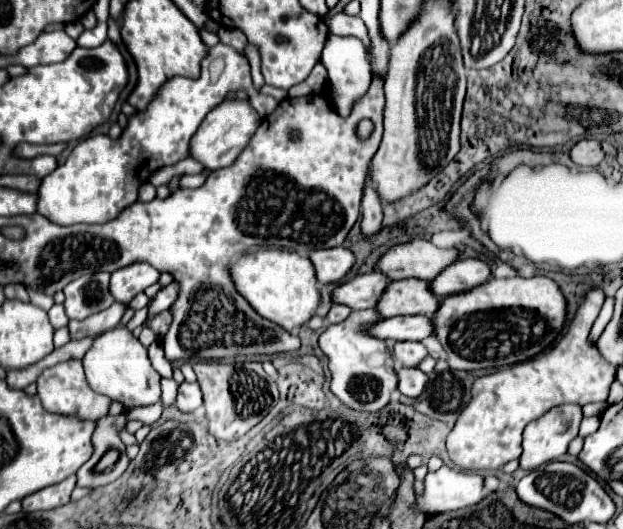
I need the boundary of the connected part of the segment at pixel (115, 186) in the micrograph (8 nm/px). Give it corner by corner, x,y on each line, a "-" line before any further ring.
220,43
220,45
212,47
208,57
204,59
200,79
194,81
194,79
186,79
186,77
174,77
174,79
166,81
162,85
162,89
158,91
158,95
154,97
152,105
144,113
136,113
134,117
130,117
128,127
118,141
112,141
108,135
90,135
88,139
80,141
68,155
66,163
42,179
40,189
38,189
38,213
58,225
72,225
72,223
102,225
102,223
112,221
114,217
118,217
120,211
124,211
128,205
136,203
138,187
148,181
148,175
152,171
156,171
162,165
172,165
172,163
188,157
190,137
196,133
196,129
200,127
206,113
210,109
214,109
216,105
220,105
222,97
226,97
226,93
236,91
236,89
248,91
252,107
262,118
270,115
278,106
275,98
261,94
252,87
248,61
242,55
238,55
232,47

